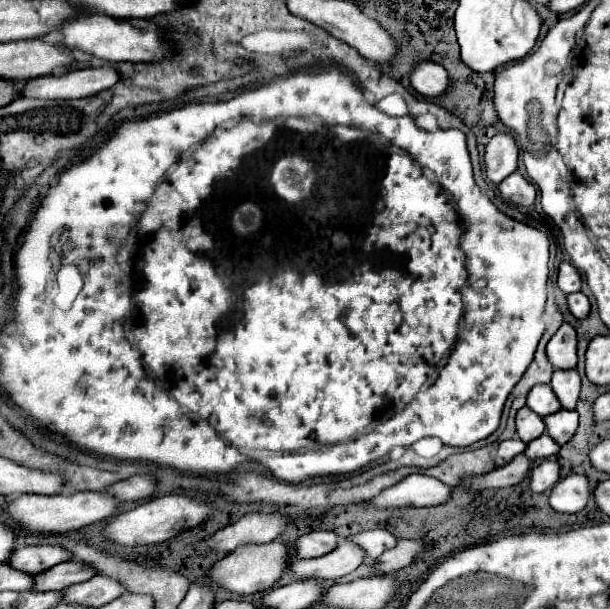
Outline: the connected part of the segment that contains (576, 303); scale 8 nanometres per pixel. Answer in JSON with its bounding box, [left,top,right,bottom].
[567,292,591,320]

